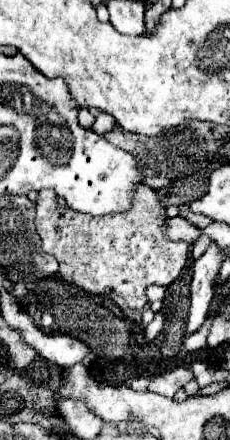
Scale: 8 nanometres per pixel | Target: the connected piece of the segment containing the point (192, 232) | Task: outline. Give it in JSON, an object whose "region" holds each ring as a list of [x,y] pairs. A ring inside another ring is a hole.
{"region":[[[175,216],[175,218],[165,220],[165,224],[163,224],[163,234],[165,234],[169,240],[183,240],[183,242],[187,242],[187,244],[193,244],[201,232],[199,232],[199,228],[195,228],[193,224],[189,224],[185,218]]]}

